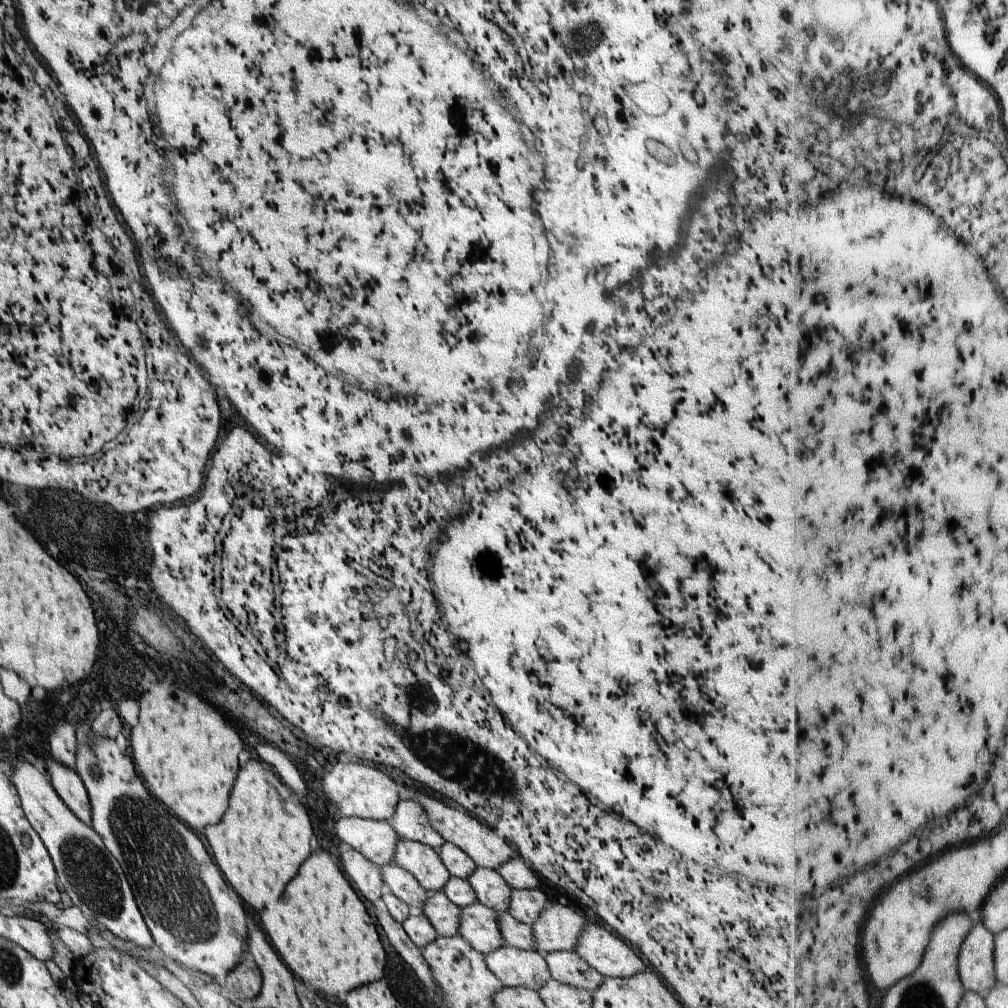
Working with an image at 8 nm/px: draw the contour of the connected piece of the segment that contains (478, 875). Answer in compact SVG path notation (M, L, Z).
M477 867L468 876L466 882L474 890L478 903L488 906L496 913L508 911L510 894L512 894L513 889L506 884L506 880L496 870L487 867Z

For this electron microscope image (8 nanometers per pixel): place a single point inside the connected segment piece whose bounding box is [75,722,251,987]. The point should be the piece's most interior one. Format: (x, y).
(166, 883)

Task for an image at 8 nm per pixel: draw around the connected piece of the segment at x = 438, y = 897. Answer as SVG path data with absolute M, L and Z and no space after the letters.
M444 892L430 894L422 908L423 915L434 926L438 937L459 935L460 908L451 902Z

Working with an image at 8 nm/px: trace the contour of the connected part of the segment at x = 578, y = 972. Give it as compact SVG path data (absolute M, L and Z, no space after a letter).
M554 951L544 956L551 979L583 990L596 990L602 984L602 974L588 966L575 951Z

